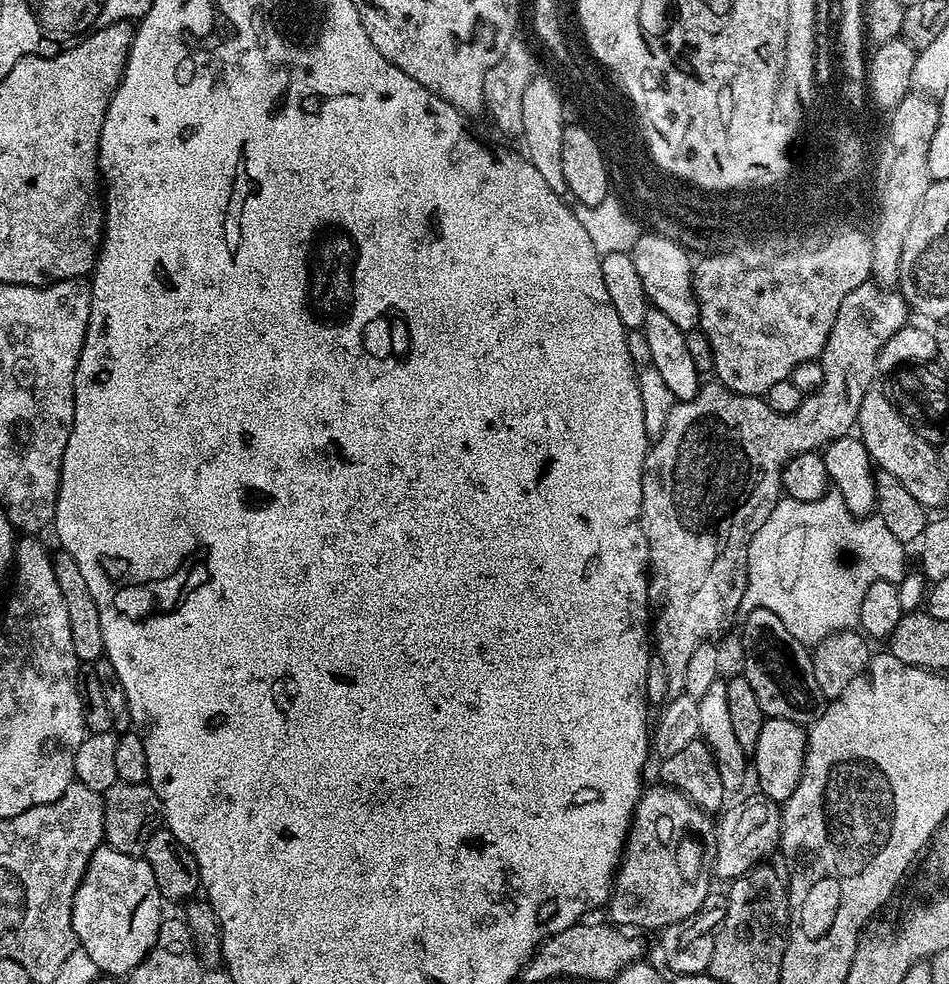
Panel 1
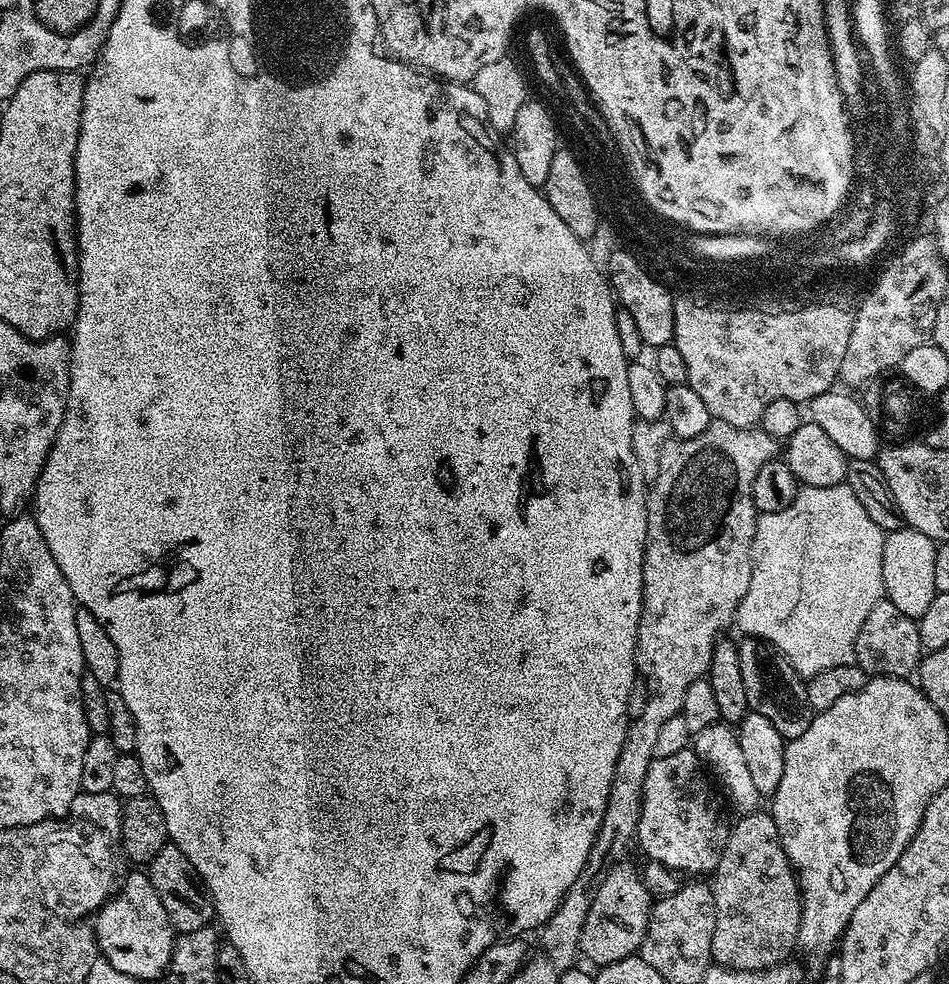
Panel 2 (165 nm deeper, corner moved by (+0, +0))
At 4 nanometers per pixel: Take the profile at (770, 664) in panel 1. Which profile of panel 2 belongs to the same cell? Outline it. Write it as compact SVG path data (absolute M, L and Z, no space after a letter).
M761 643L760 664L750 658L744 660L742 682L746 686L746 698L751 711L762 714L762 718L770 718L770 723L778 729L785 741L798 738L802 730L813 718L812 707L806 698L807 683L796 673L794 666L772 644Z

